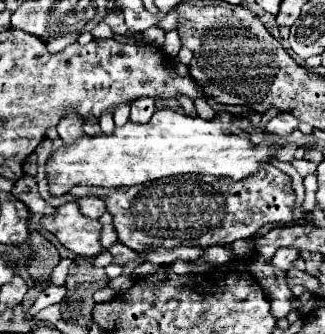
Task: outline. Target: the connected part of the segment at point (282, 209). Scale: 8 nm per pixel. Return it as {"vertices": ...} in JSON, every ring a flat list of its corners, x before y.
{"vertices":[[261,165,255,177,233,181,227,177,177,175,135,187,73,187,75,197,95,195,105,199,107,211,113,215,113,227,119,241,137,253,157,247,173,249,179,245,221,245,255,235,263,225,285,225,293,219,295,193,291,179,273,165]]}

